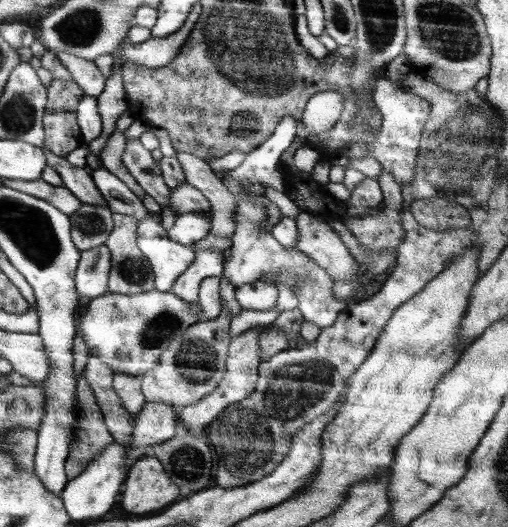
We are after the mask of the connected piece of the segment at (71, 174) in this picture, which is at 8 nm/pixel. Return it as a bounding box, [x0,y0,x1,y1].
[43,147,107,206]

